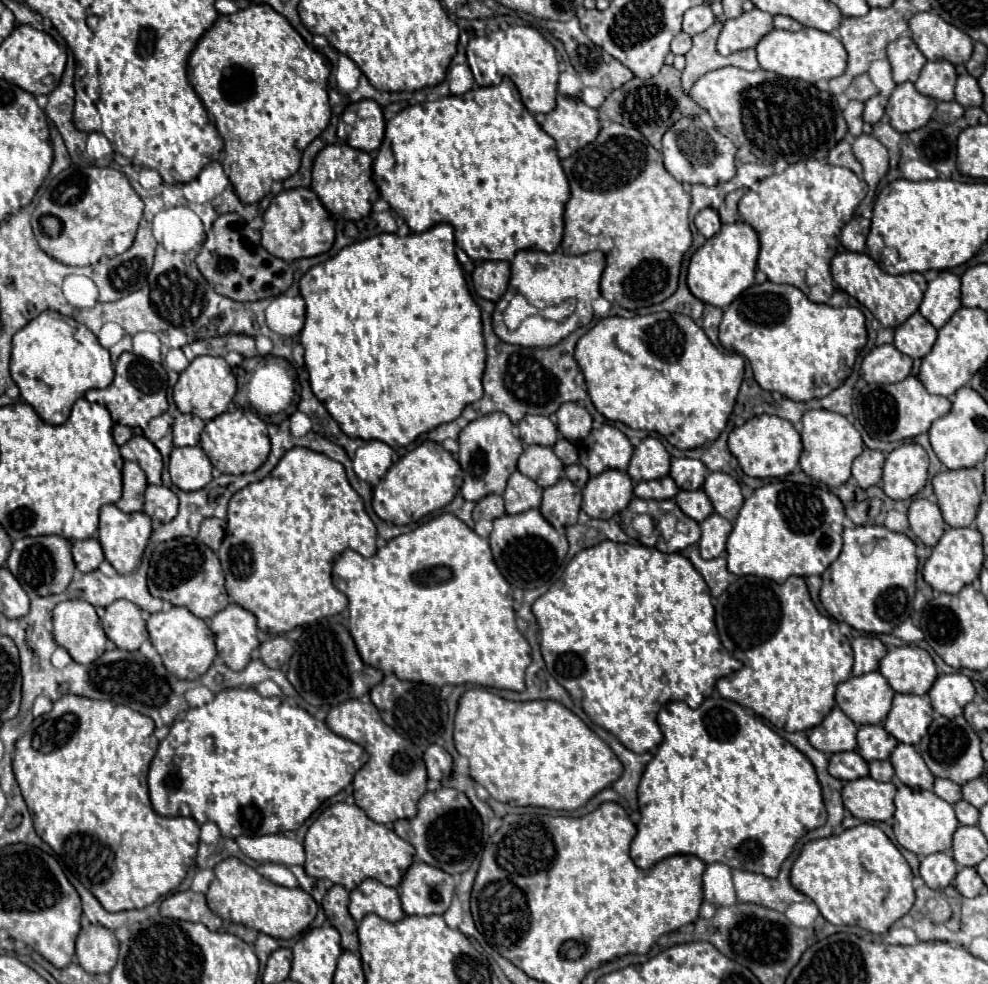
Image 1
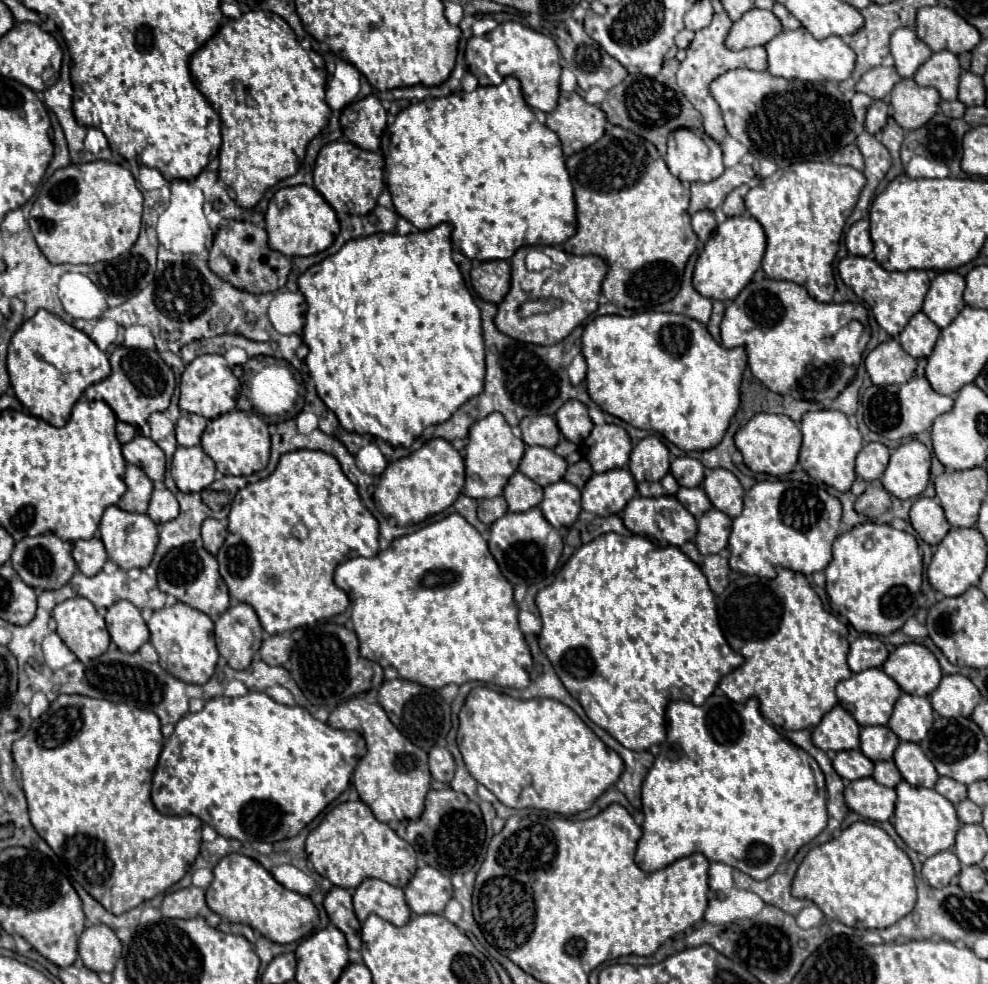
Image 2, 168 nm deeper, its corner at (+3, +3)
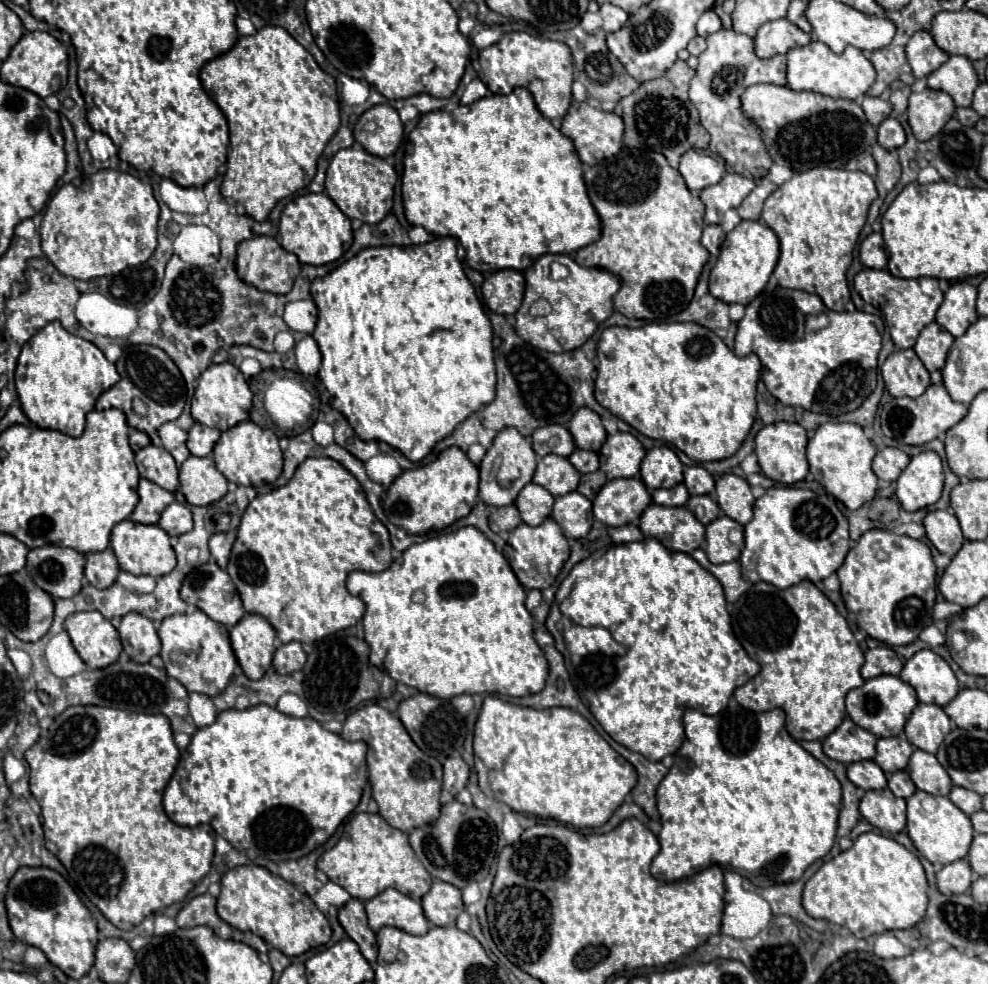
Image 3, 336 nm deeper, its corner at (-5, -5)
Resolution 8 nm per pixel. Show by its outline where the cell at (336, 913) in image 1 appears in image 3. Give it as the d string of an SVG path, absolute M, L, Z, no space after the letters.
M350 900L346 906L340 908L338 920L342 924L342 928L346 930L346 934L360 946L362 956L374 964L376 956L378 956L378 944L376 944L376 934L368 928L368 918L366 918L366 910L364 904L360 900Z

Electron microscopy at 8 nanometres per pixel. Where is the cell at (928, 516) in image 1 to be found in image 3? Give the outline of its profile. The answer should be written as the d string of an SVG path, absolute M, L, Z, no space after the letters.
M932 510L924 518L924 528L926 536L930 542L948 556L954 556L962 544L964 544L964 534L960 530L958 518L948 512L948 510Z

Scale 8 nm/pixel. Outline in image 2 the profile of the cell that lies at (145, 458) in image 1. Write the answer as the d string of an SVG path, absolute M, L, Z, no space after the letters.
M136 436L134 440L126 442L122 446L122 454L126 462L140 466L150 480L164 480L166 472L166 460L164 452L158 448L158 444L146 436Z

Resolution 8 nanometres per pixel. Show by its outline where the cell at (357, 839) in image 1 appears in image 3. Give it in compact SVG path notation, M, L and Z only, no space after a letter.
M356 814L344 826L338 844L320 856L318 870L342 886L352 898L364 902L386 888L396 888L412 900L420 900L432 886L432 876L414 854L408 836L392 828L380 814Z

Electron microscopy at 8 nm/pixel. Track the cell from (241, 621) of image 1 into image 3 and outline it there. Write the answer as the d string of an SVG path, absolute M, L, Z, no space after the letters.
M248 614L230 630L230 642L244 674L250 680L260 680L272 666L276 650L274 626L264 616Z

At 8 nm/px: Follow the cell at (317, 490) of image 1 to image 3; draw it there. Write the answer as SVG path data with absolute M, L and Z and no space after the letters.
M306 458L286 486L256 496L248 504L238 526L238 538L226 572L236 584L246 612L264 616L276 628L280 642L298 640L304 644L350 628L364 616L366 604L346 590L350 572L382 572L390 564L390 534L374 516L358 480L332 458Z

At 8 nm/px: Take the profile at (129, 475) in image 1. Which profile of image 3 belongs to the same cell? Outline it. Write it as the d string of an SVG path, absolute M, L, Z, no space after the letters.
M146 478L140 480L138 494L140 494L140 502L130 516L130 520L138 522L138 524L158 524L162 510L174 502L172 492L160 488L158 484L154 484Z

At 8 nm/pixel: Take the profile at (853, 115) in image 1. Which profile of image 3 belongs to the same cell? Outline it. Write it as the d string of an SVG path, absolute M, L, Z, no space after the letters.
M864 96L862 100L862 110L868 118L870 124L878 126L884 118L892 114L892 104L886 98L874 98L874 96Z

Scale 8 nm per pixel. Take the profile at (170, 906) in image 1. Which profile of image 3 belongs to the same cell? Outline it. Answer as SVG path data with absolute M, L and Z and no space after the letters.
M200 894L192 898L176 916L176 924L180 928L196 928L196 926L210 926L218 936L230 938L232 926L228 926L216 914L216 898L210 894Z

